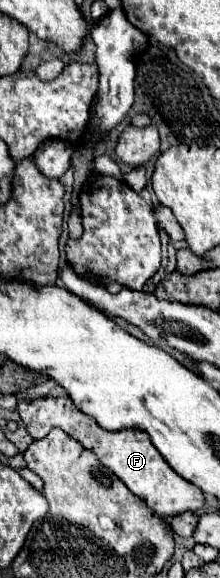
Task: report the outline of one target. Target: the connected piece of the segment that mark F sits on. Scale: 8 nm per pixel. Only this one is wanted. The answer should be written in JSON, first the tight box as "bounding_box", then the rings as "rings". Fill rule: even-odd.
{"bounding_box":[18,397,204,517],"rings":[[[48,397],[48,399],[34,399],[34,401],[20,401],[18,403],[20,417],[28,429],[28,433],[34,439],[42,439],[50,429],[60,427],[70,437],[82,443],[88,451],[92,451],[98,461],[116,473],[116,477],[122,479],[122,483],[140,499],[148,503],[148,507],[158,513],[158,517],[174,517],[186,511],[198,511],[204,505],[204,495],[198,487],[194,487],[190,481],[182,479],[168,463],[166,459],[156,451],[150,437],[144,431],[138,429],[126,429],[118,433],[102,431],[94,419],[84,415],[74,407],[74,403],[68,397]]]}

